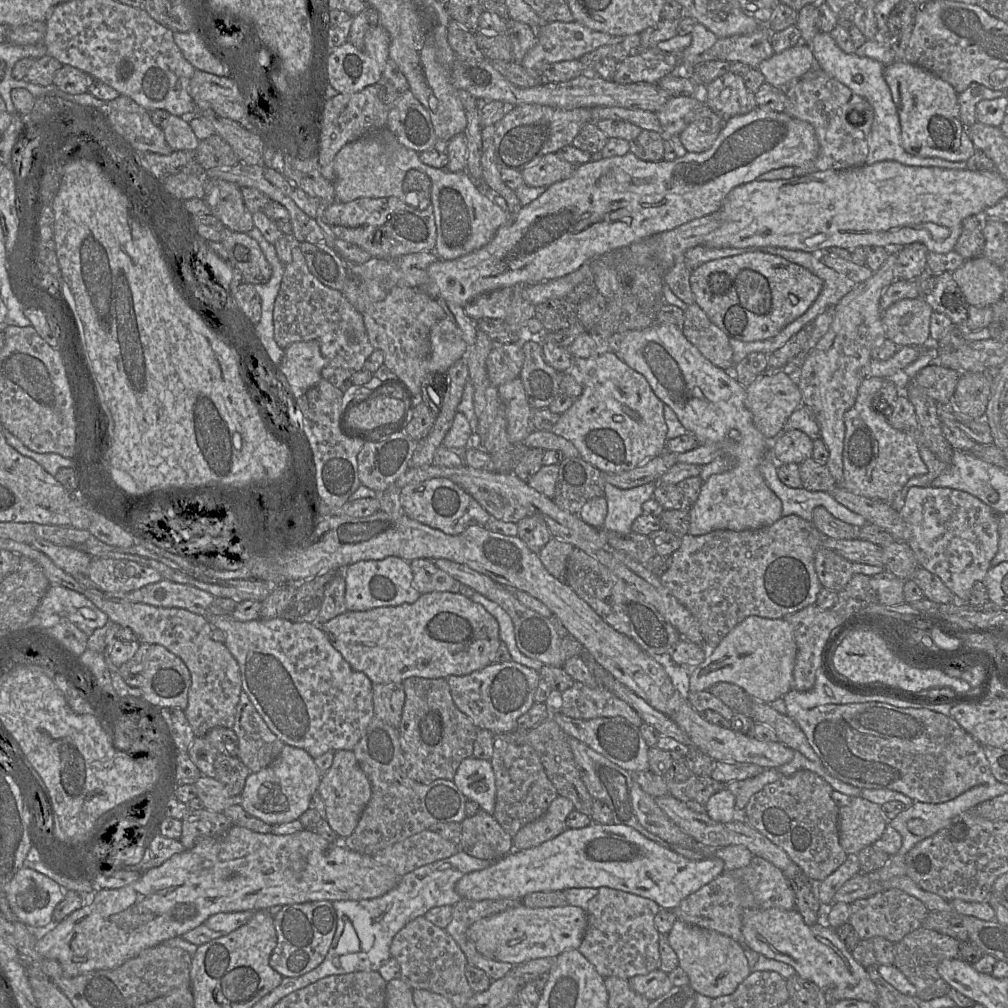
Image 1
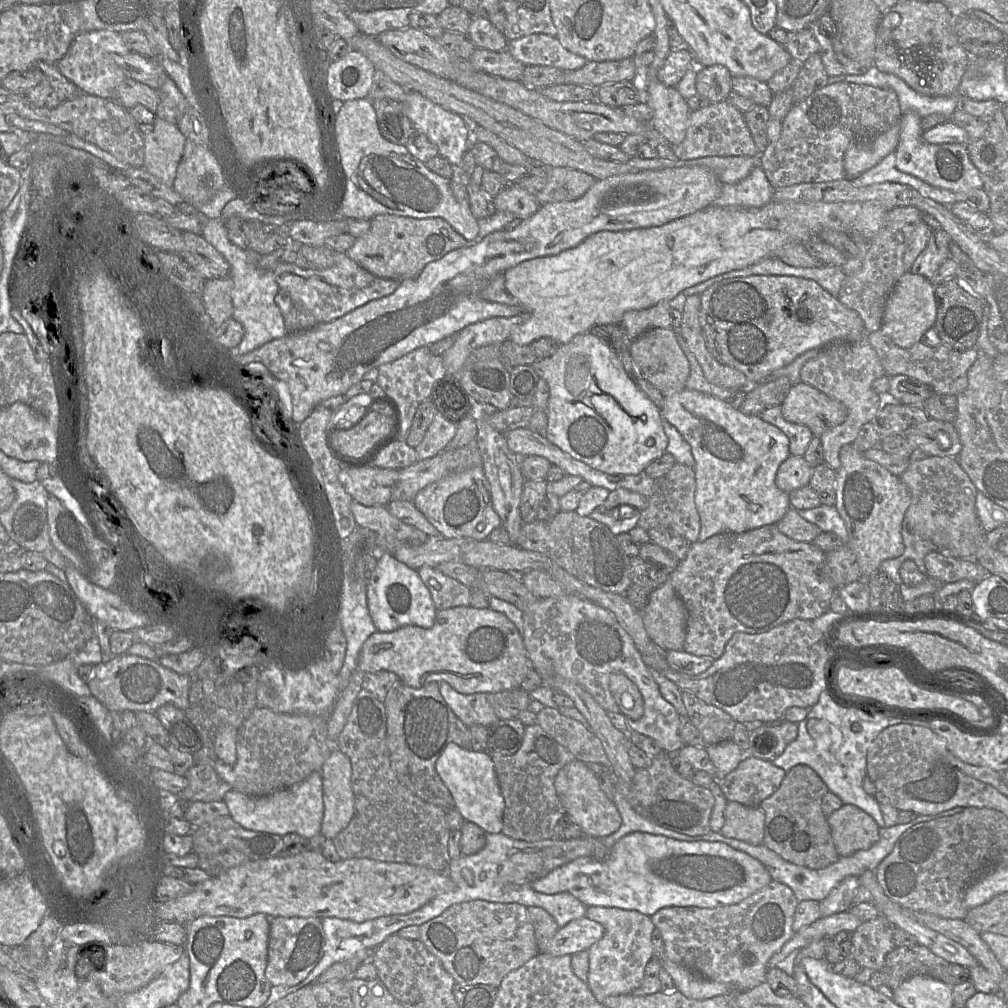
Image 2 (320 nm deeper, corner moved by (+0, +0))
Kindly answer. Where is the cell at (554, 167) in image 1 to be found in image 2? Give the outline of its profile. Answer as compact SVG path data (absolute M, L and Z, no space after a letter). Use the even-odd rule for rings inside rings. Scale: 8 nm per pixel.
M508 183L508 185L493 198L496 211L506 211L515 218L525 220L531 217L540 208L536 194Z

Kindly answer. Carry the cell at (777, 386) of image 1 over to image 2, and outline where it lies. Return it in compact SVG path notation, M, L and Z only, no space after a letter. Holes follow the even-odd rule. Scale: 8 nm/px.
M803 382L791 387L781 408L786 421L807 426L815 437L841 425L847 417L841 402Z

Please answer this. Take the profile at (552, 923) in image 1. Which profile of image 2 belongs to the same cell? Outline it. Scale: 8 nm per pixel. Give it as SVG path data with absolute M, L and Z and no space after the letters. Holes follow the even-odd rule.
M583 916L560 927L541 953L552 956L572 955L587 950L603 934L604 927L600 923Z

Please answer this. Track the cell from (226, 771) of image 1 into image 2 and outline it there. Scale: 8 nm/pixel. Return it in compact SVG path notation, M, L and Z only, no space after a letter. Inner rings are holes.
M194 764L184 775L188 785L179 793L180 800L189 802L222 801L231 786L222 780L214 768L207 764Z

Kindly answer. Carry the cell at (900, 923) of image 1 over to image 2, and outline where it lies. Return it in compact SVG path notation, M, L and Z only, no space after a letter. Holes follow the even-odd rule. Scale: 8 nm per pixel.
M882 914L863 922L853 932L853 951L850 957L862 968L881 971L886 956L896 948L893 940L894 928Z

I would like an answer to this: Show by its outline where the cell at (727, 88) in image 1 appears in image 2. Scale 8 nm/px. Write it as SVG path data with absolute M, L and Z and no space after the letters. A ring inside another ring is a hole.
M726 100L710 103L690 113L684 140L673 145L679 160L691 160L708 156L755 156L758 153L744 114Z

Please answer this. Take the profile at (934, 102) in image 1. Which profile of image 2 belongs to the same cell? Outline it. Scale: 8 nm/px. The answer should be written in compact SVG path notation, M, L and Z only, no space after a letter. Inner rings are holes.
M915 112L903 114L899 120L900 137L896 154L896 167L937 187L956 193L966 193L974 188L983 187L981 173L970 159L967 147L963 144L931 144L924 140L921 128L922 117Z

